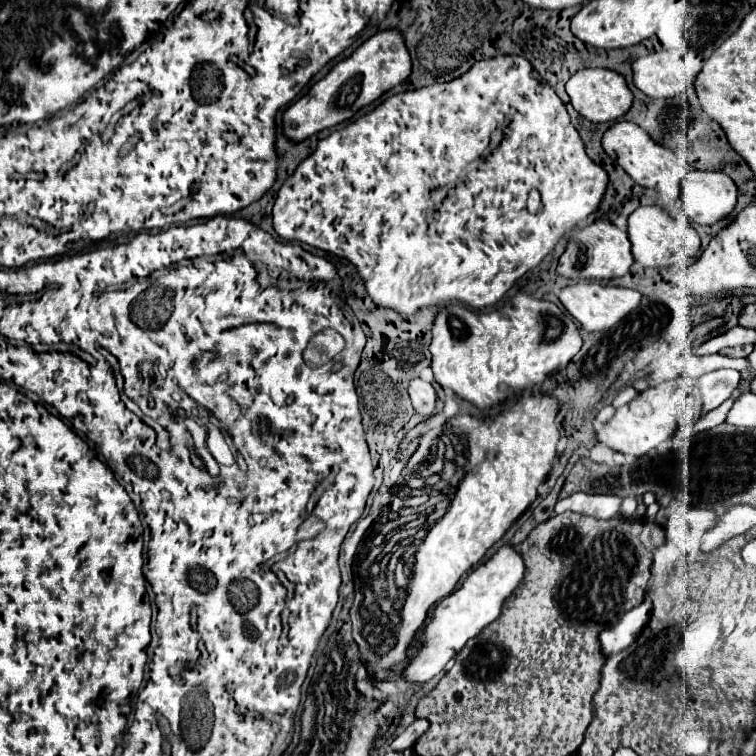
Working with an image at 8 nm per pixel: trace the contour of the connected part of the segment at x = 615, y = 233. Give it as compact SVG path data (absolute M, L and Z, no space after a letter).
M595 221L593 225L581 231L575 231L571 235L571 241L565 253L559 257L557 275L573 279L573 281L579 281L579 279L607 281L607 279L623 277L631 265L633 265L633 255L631 255L631 243L629 243L627 231L617 229L609 221Z

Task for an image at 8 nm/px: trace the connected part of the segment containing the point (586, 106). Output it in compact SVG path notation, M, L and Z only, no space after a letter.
M581 69L567 81L567 95L571 99L571 105L589 121L603 123L603 121L615 121L623 117L633 101L633 93L625 81L625 77L611 69Z

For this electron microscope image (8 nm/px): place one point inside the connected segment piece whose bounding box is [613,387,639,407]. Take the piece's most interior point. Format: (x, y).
(628, 394)

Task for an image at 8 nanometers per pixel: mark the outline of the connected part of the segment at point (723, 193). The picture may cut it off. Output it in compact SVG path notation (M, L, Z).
M689 171L681 181L681 201L691 223L713 225L725 219L737 203L737 185L721 171Z

